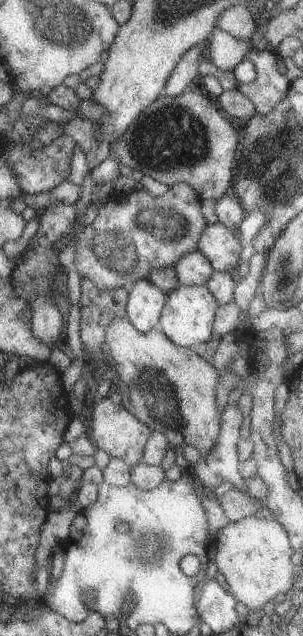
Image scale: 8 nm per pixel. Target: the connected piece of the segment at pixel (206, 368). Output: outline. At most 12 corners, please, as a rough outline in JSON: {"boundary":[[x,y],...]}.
{"boundary":[[126,318],[104,342],[112,394],[170,448],[208,456],[220,372]]}

